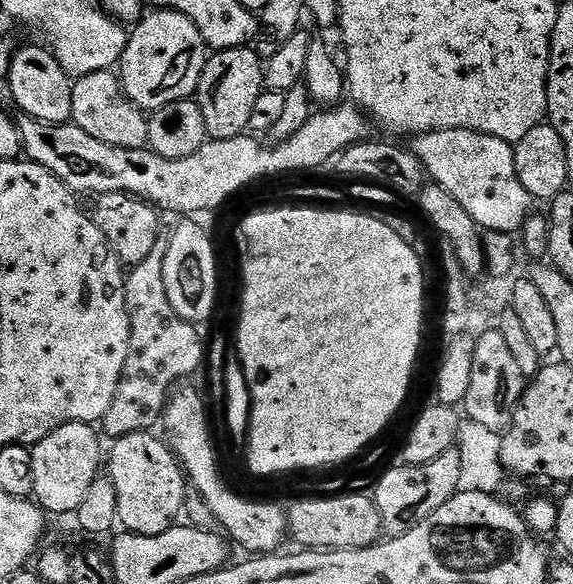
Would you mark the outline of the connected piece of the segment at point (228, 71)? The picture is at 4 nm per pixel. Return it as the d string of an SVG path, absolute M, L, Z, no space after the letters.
M249 46L219 50L206 57L195 91L195 101L203 112L205 133L210 139L240 138L249 130L255 100L259 100L259 96L266 89L265 69L263 58Z

